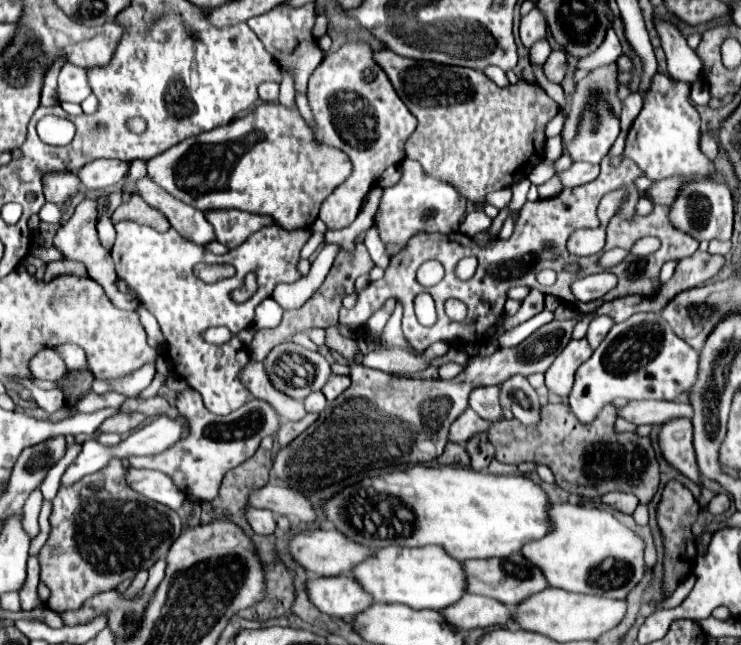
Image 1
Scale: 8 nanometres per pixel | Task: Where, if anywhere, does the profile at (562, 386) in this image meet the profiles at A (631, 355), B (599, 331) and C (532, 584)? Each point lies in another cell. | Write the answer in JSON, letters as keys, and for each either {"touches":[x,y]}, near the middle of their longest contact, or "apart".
{"A":{"touches":[575,374]},"B":{"touches":[588,344]},"C":"apart"}

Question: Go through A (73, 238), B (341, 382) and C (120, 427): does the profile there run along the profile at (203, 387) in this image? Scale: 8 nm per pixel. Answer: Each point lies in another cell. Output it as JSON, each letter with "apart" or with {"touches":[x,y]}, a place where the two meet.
{"A":{"touches":[114,262]},"B":"apart","C":"apart"}

